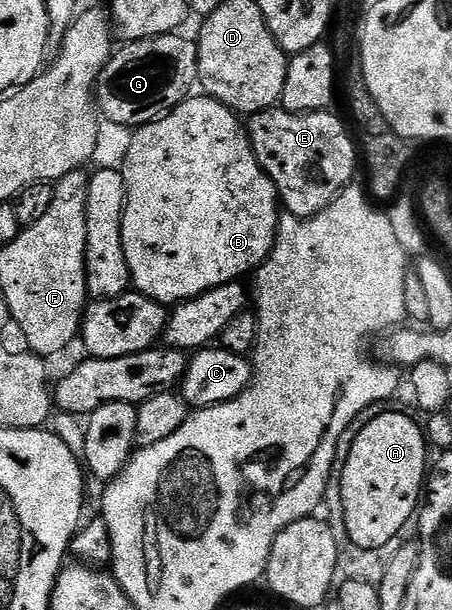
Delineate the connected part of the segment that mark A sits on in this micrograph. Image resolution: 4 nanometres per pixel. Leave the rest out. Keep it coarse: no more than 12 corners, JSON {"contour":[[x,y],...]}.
{"contour":[[372,419],[342,472],[352,543],[384,549],[428,480],[423,426]]}

